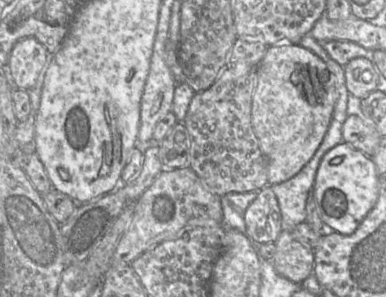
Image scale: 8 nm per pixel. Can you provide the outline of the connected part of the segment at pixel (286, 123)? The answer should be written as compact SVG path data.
M299 44L268 46L257 74L251 123L268 163L268 185L274 185L295 176L314 156L328 130L337 88L325 62Z

